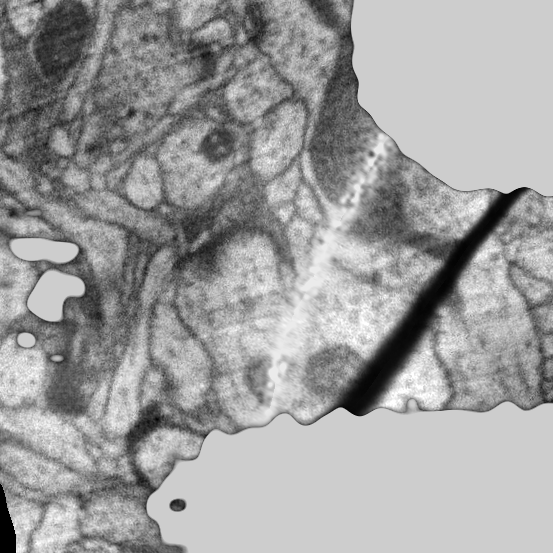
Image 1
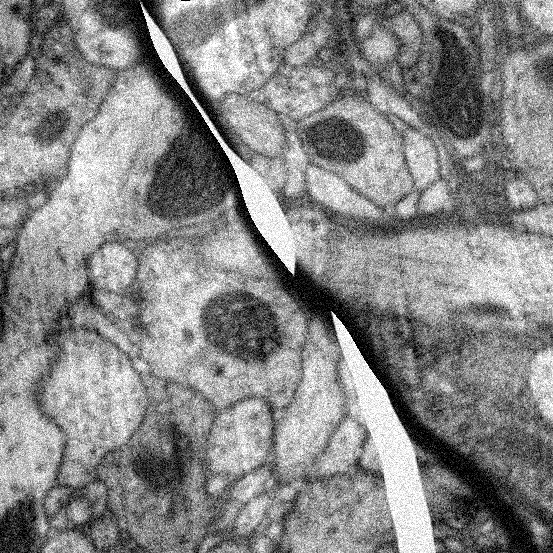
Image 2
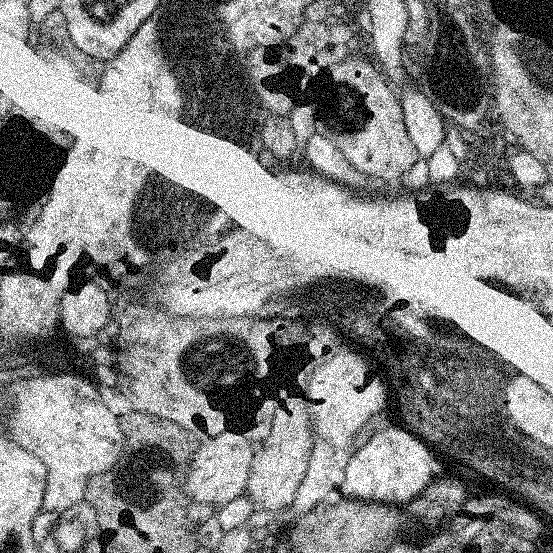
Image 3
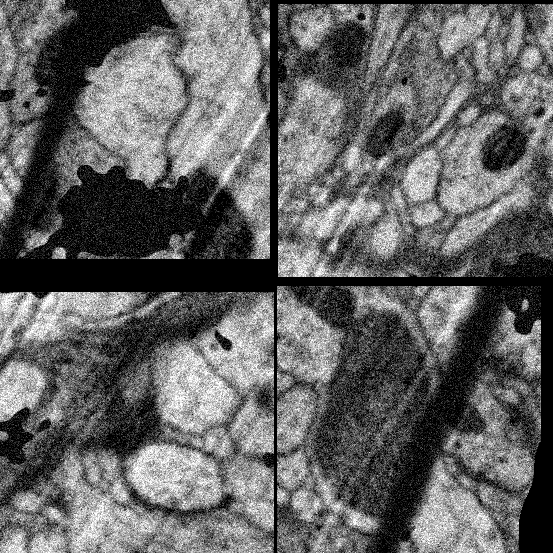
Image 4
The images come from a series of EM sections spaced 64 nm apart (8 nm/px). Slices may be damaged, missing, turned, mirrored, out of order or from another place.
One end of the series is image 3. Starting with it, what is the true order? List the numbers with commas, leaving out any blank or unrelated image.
3, 2, 4, 1

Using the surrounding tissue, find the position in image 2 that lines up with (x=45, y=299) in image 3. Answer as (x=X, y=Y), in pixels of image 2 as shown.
(x=67, y=259)

